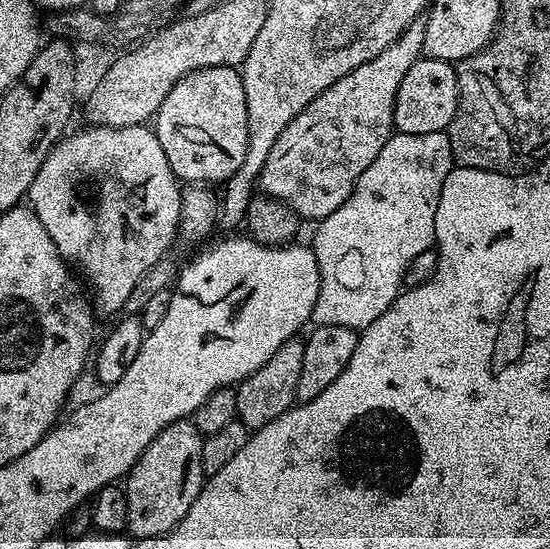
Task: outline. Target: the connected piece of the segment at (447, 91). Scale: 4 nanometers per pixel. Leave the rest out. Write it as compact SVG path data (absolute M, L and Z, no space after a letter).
M424 55L417 63L413 63L413 67L409 67L405 79L401 79L401 87L397 87L397 99L393 107L395 129L409 135L442 133L450 130L458 109L459 76L455 73L455 65Z

